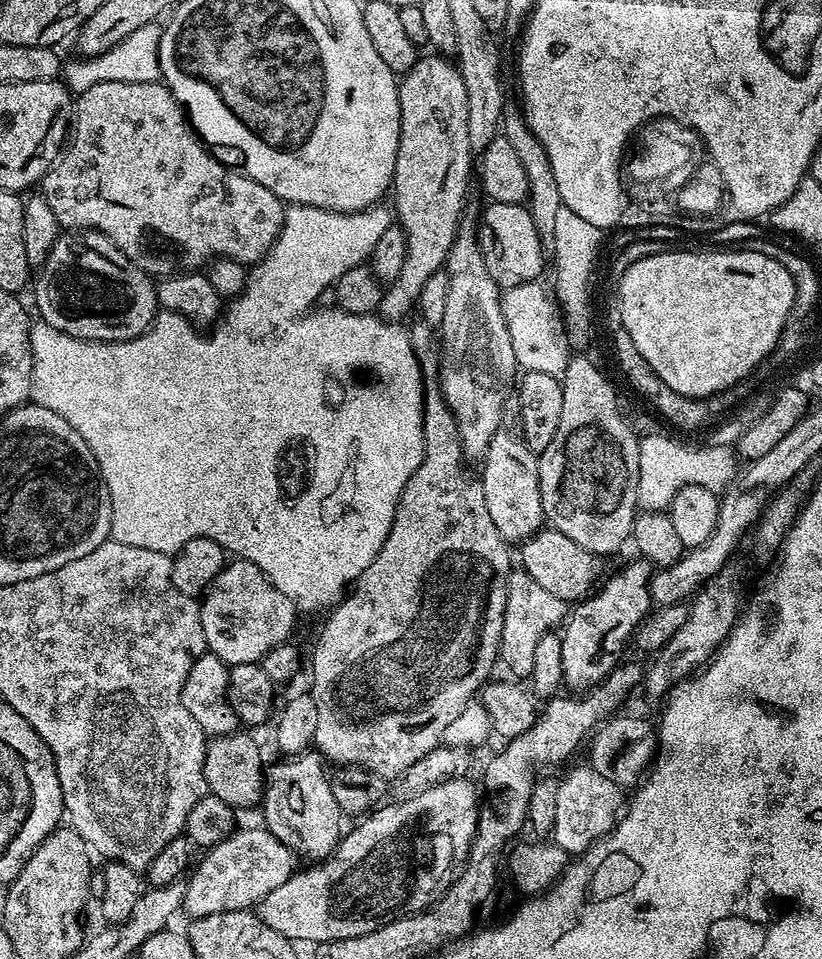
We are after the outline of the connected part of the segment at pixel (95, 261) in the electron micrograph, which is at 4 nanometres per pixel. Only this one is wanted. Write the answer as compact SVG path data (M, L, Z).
M72 230L54 242L54 250L34 276L39 319L79 340L133 340L152 325L158 305L153 277L134 266L101 232Z

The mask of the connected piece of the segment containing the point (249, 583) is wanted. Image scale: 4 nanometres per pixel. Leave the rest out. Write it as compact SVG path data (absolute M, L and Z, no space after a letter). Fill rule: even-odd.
M239 558L225 563L200 604L207 651L229 666L257 663L279 644L289 643L288 635L296 628L296 616L296 604L271 584L254 562Z

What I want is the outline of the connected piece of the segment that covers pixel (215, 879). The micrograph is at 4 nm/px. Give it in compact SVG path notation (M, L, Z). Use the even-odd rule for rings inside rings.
M262 827L239 829L209 849L185 883L182 908L196 919L223 911L257 907L275 887L282 886L296 871L296 854Z

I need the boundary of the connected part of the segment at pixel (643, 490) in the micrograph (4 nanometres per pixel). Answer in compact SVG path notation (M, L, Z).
M662 434L642 436L639 448L638 506L643 511L663 511L684 485L705 486L714 493L721 493L735 479L738 472L736 464L738 458L735 451L722 444L694 448Z

